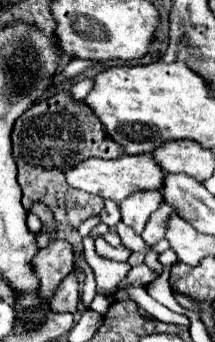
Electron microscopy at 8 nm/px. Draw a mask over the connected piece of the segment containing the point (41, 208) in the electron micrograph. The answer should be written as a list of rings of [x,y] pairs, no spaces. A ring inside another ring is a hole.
[[[36,202],[34,206],[32,206],[32,210],[30,210],[32,214],[36,214],[42,222],[44,222],[44,226],[50,226],[50,224],[54,224],[54,214],[52,214],[52,210],[44,204],[44,202]]]

